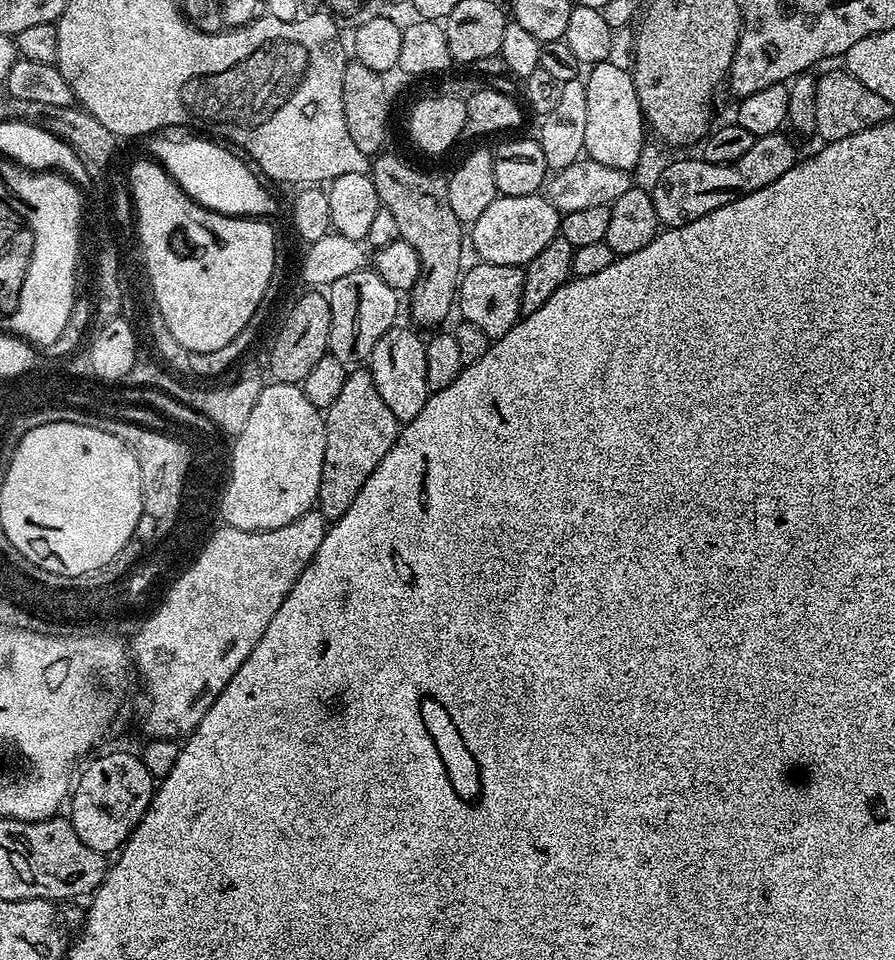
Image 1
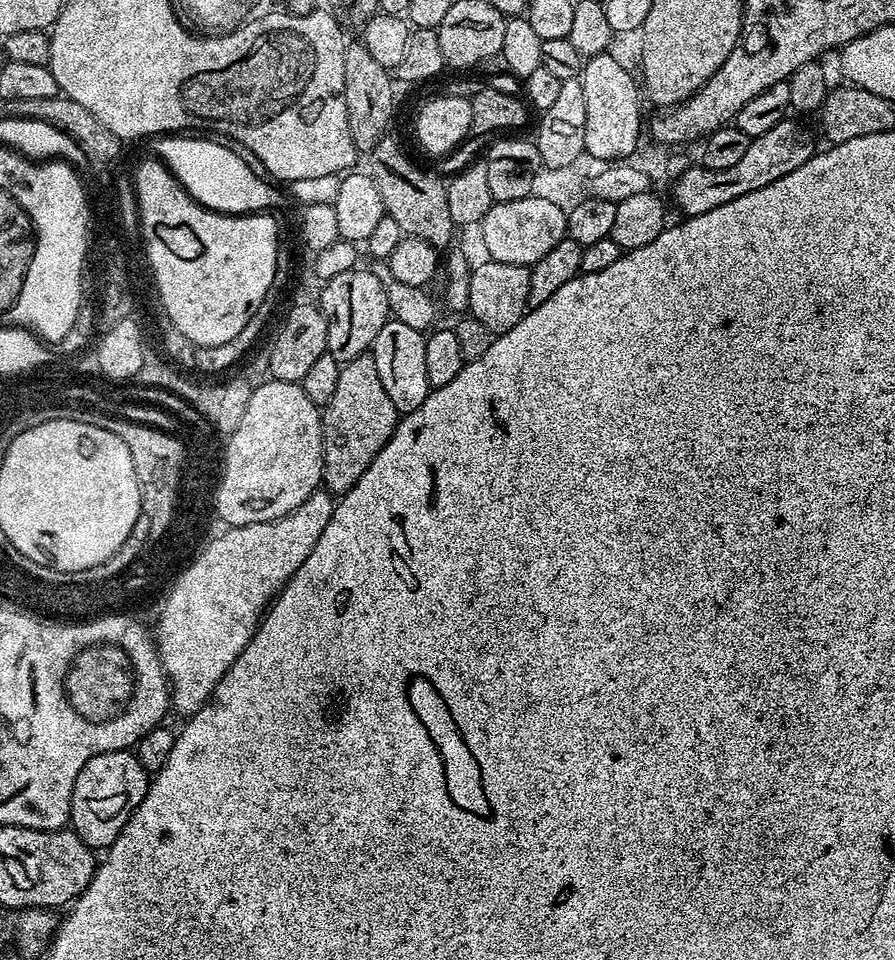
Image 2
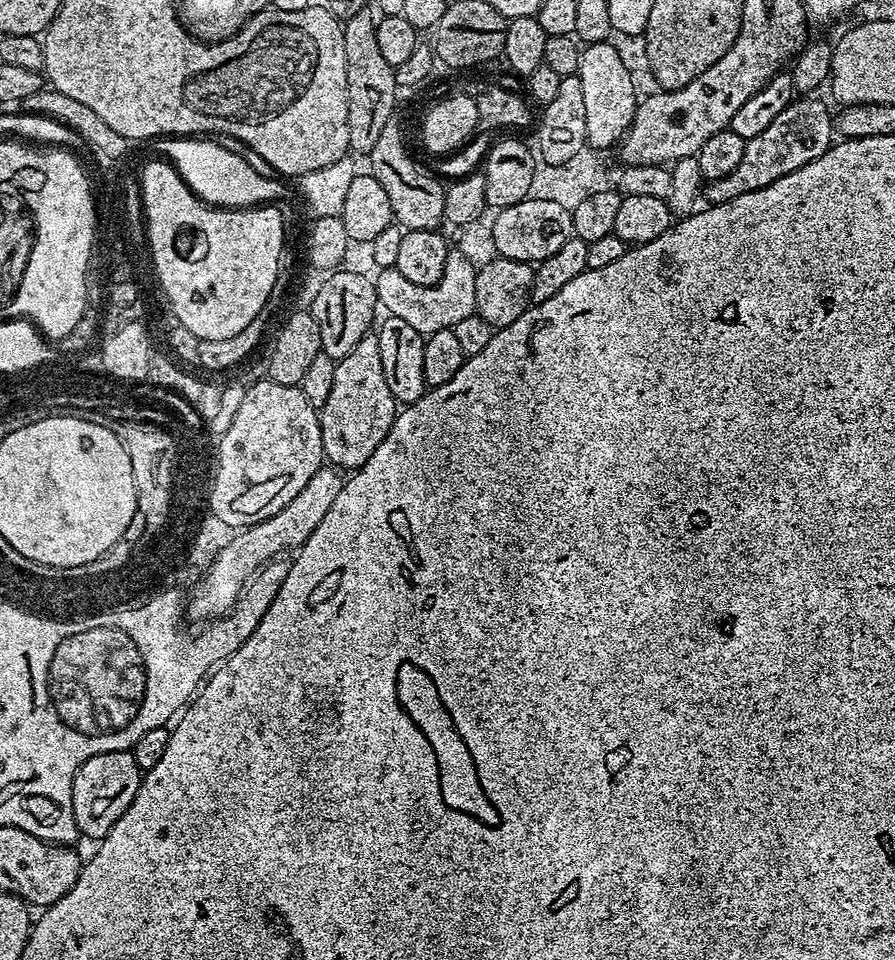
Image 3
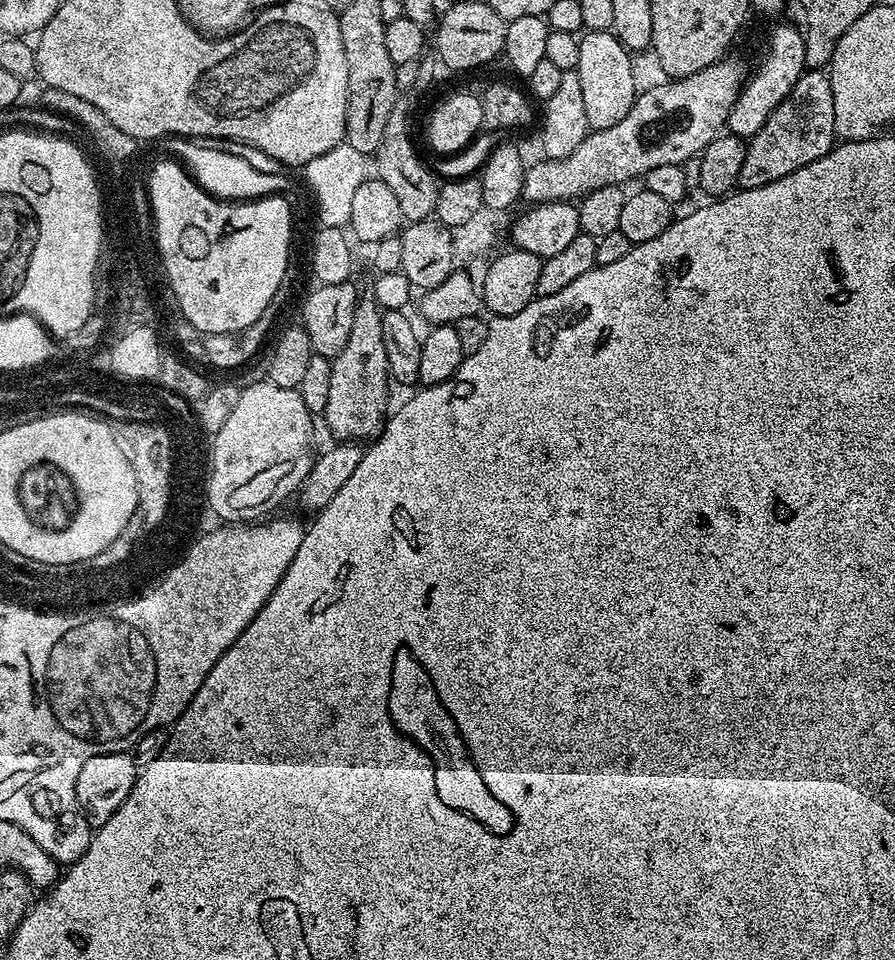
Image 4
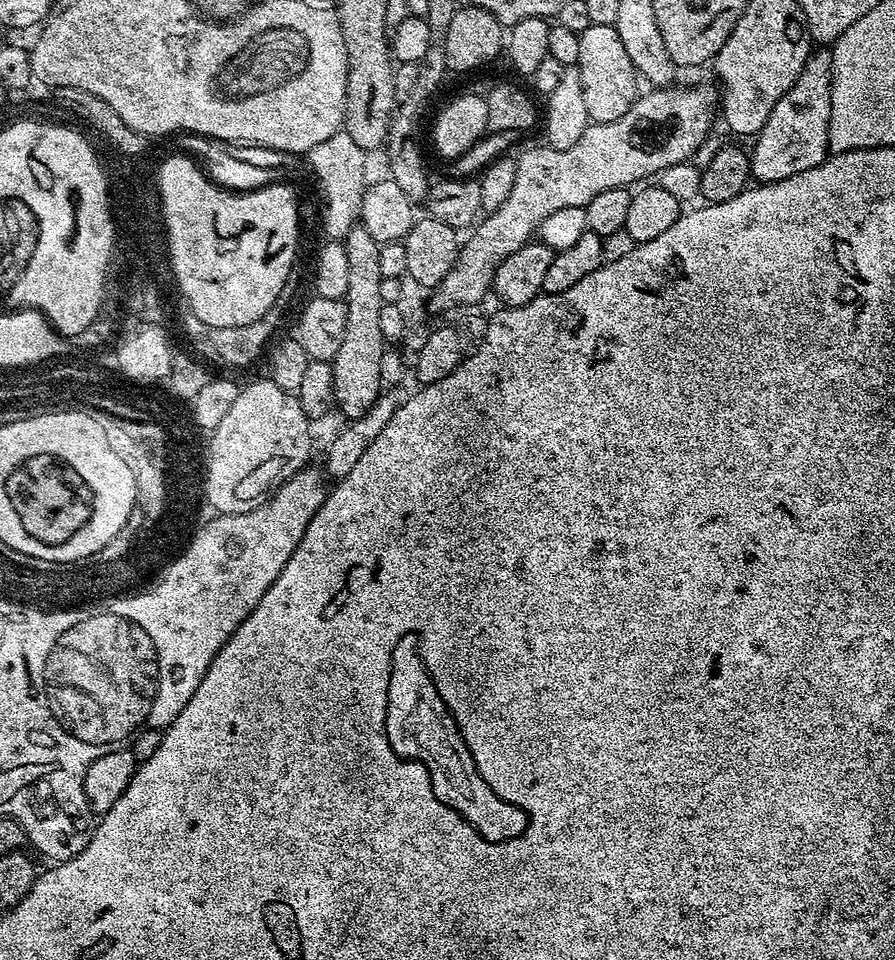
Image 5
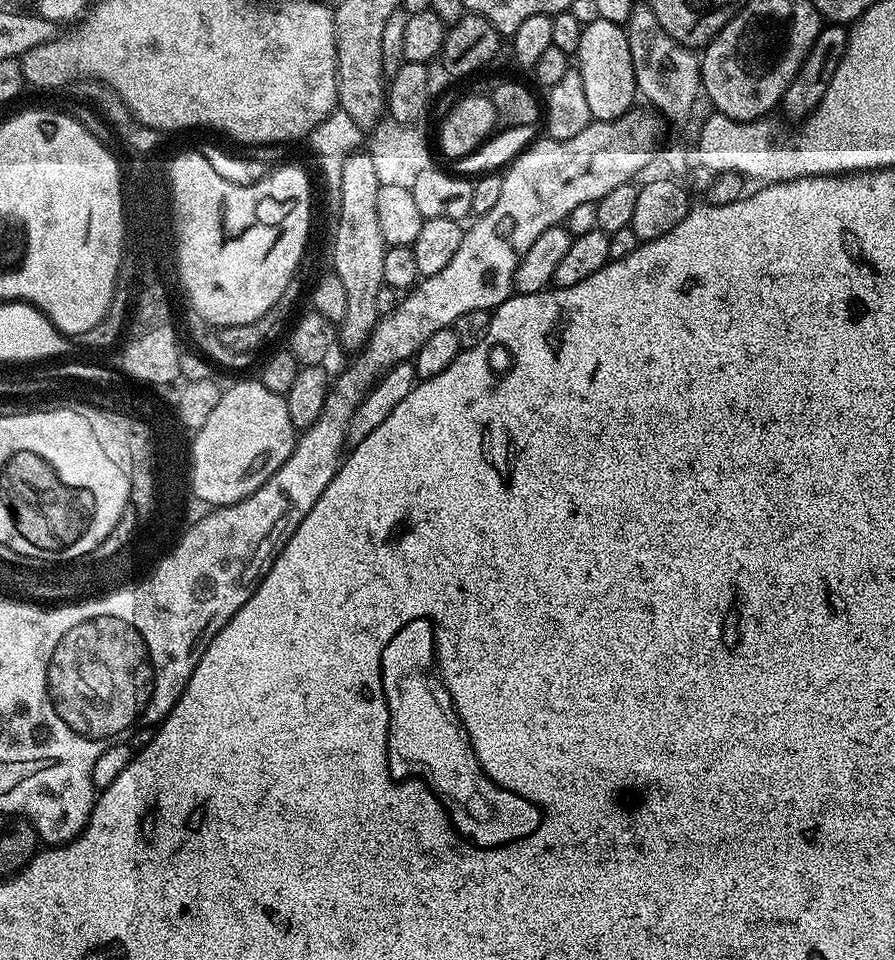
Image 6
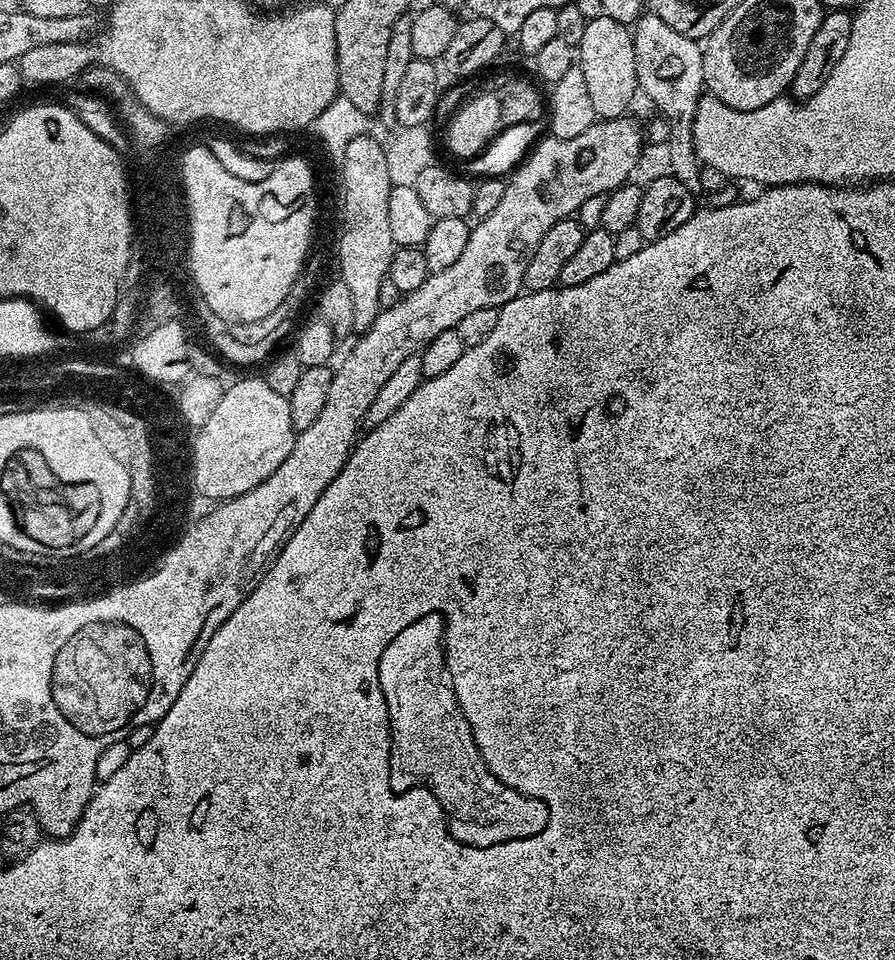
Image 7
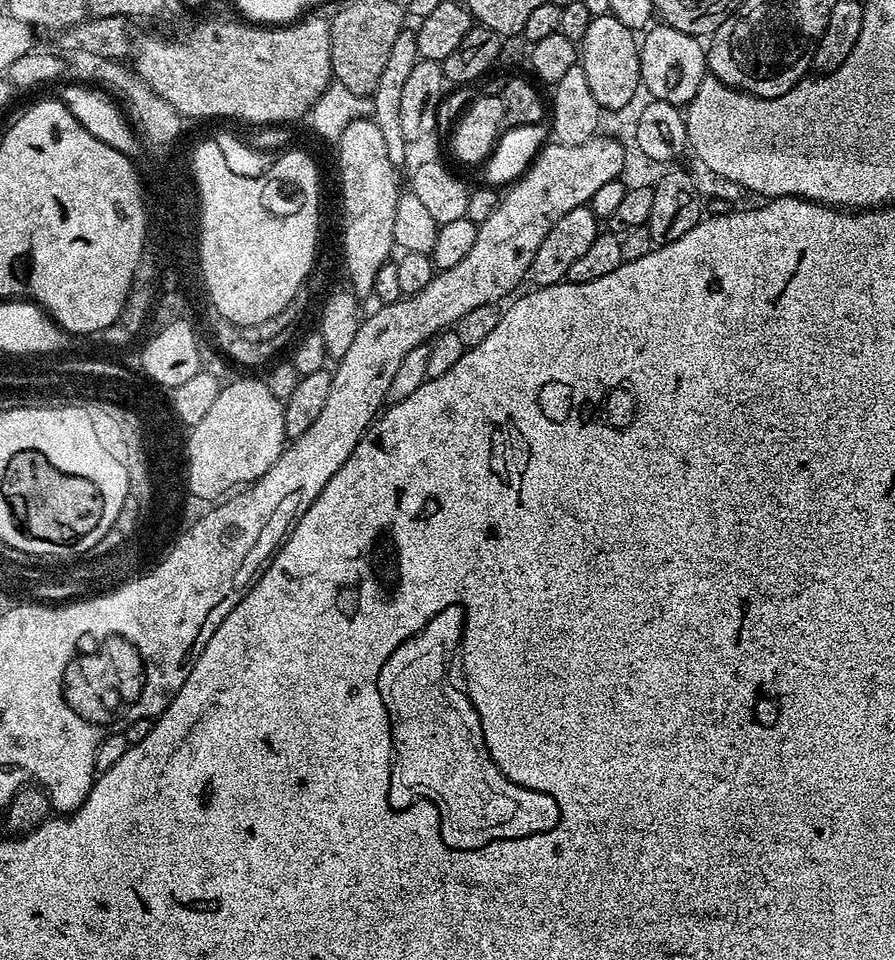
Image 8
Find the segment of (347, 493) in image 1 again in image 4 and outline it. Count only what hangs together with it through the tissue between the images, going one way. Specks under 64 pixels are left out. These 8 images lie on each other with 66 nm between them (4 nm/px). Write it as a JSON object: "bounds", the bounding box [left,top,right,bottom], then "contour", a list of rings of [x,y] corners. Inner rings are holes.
{"bounds":[322,294,390,442],"contour":[[[372,294],[361,295],[356,302],[350,338],[346,338],[346,346],[342,346],[340,353],[331,357],[330,395],[326,397],[322,420],[329,434],[336,436],[332,438],[340,442],[371,441],[386,423],[390,375],[381,313],[382,309]]]}

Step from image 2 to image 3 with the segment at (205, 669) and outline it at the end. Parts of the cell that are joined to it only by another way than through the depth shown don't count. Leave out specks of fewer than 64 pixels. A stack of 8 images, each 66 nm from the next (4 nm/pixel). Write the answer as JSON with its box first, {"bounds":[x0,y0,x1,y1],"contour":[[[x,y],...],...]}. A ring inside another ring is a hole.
{"bounds":[190,466,345,622],"contour":[[[322,466],[302,486],[302,494],[294,498],[278,514],[266,518],[257,524],[251,524],[247,530],[247,535],[239,536],[235,543],[227,551],[223,551],[214,568],[209,568],[208,579],[199,585],[196,591],[196,602],[190,614],[197,621],[204,622],[209,618],[219,618],[227,613],[236,604],[236,599],[244,591],[240,584],[241,580],[250,580],[250,577],[258,572],[265,564],[272,560],[283,557],[287,548],[291,550],[299,549],[300,545],[314,534],[314,529],[318,527],[318,522],[326,518],[326,510],[334,503],[334,498],[338,498],[338,490],[342,490],[345,477],[341,469],[335,466]]]}

